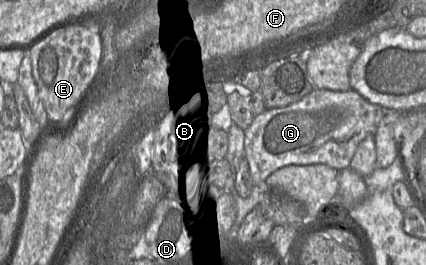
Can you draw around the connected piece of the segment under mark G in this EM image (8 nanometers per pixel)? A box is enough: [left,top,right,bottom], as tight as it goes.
[244,89,385,186]

